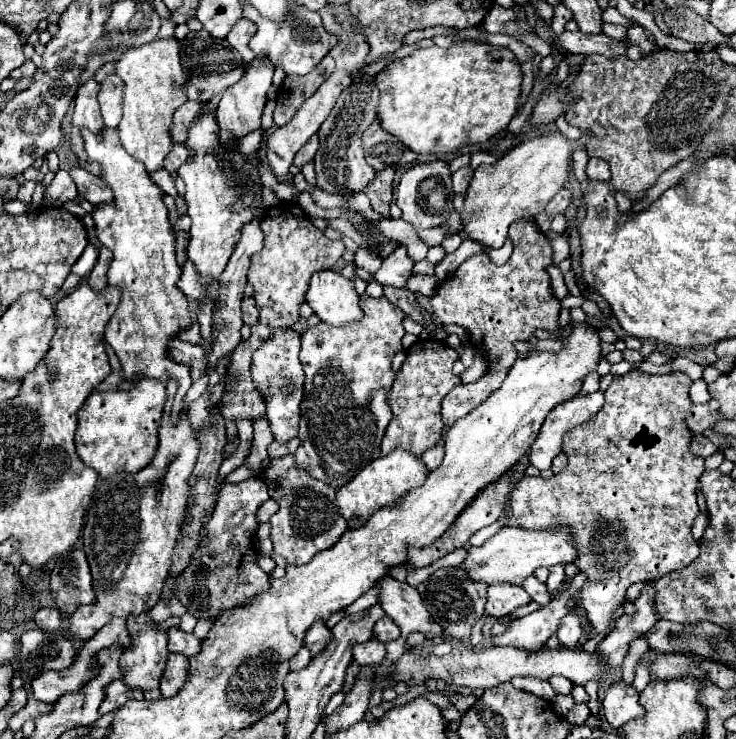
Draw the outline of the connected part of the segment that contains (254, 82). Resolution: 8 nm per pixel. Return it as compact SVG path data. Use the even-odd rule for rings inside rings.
M255 59L245 69L245 75L241 77L241 81L231 85L229 89L225 89L225 93L219 101L219 107L217 107L217 123L221 129L221 135L219 135L221 143L227 143L231 139L241 139L247 133L261 127L261 113L267 103L267 89L271 87L271 77L273 77L273 65L265 63L263 59Z

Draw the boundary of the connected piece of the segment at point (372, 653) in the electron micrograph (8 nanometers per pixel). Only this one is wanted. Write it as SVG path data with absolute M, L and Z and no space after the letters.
M369 639L365 643L357 643L353 647L353 659L359 665L379 665L385 659L385 645L377 639Z

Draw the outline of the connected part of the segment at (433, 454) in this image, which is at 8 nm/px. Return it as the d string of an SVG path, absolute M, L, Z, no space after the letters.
M441 441L437 447L425 451L425 455L421 455L421 461L427 467L427 471L435 471L441 465L443 455L445 455L445 449L443 449L443 441Z

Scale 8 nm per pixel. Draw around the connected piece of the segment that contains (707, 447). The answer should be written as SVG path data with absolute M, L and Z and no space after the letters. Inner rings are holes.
M695 434L690 445L691 452L694 455L706 458L716 452L716 446L701 434Z

